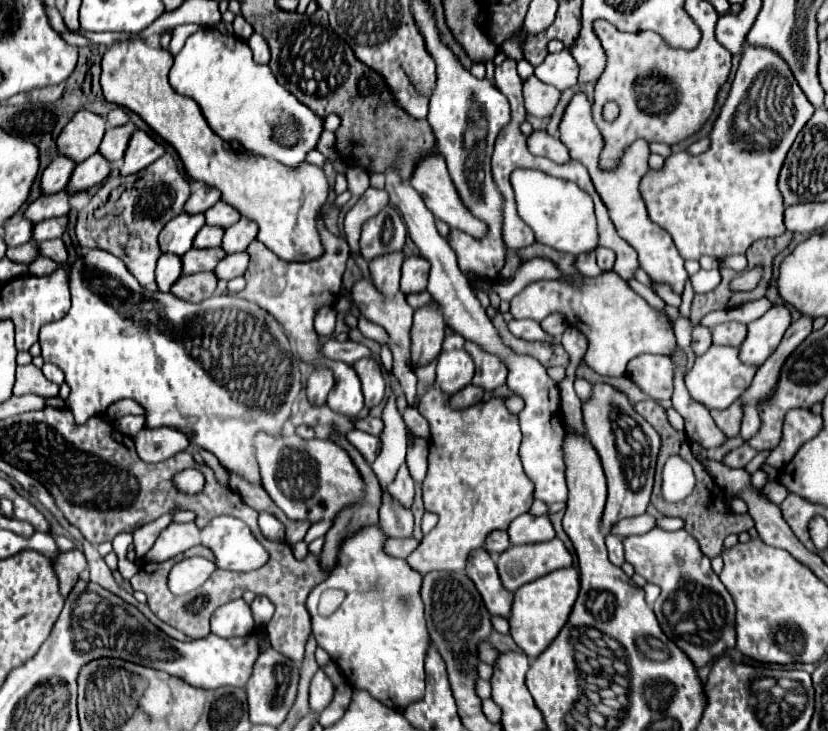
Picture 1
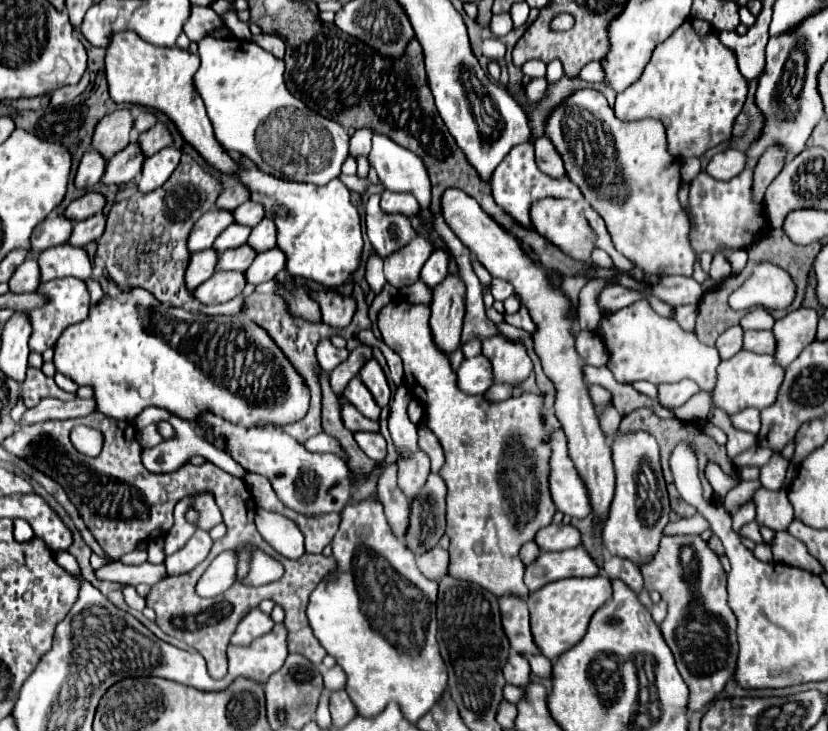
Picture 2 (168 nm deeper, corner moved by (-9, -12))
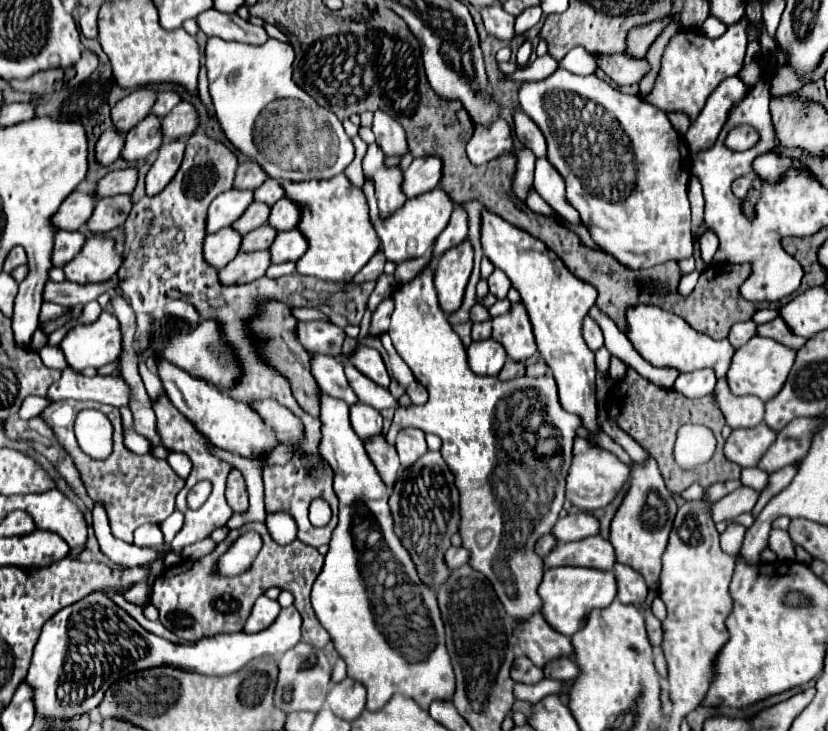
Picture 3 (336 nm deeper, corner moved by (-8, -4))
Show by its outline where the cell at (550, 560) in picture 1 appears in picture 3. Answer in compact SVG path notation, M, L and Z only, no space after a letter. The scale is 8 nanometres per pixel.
M589 536L577 542L559 542L543 558L545 568L557 566L587 566L595 570L611 570L615 564L615 552L609 540L601 536Z

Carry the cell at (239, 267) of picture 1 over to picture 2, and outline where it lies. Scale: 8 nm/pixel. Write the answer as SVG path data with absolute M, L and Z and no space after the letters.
M272 248L256 256L252 266L246 270L246 280L250 284L262 284L272 280L284 268L286 268L286 256L282 256L280 248Z

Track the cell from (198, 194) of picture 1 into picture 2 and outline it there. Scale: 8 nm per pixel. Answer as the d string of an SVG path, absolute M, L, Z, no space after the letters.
M234 182L232 186L228 186L222 196L218 198L216 206L222 210L234 210L240 204L244 204L246 200L250 200L250 192L246 192L246 186L242 182Z

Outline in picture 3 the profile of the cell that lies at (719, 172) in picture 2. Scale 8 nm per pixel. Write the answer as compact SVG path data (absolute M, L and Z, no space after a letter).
M767 152L767 154L759 154L751 166L765 182L781 182L785 174L793 168L793 160L779 156L775 152Z

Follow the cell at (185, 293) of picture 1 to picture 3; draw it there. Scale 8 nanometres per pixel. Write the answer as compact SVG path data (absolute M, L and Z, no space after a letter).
M251 252L237 254L227 266L219 270L219 284L223 286L239 286L253 282L265 274L269 266L269 252Z

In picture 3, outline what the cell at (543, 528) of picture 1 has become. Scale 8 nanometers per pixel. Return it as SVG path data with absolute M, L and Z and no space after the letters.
M585 512L567 514L565 518L559 518L551 530L557 542L581 540L587 536L595 536L597 532L599 532L599 522L591 514L585 514Z

